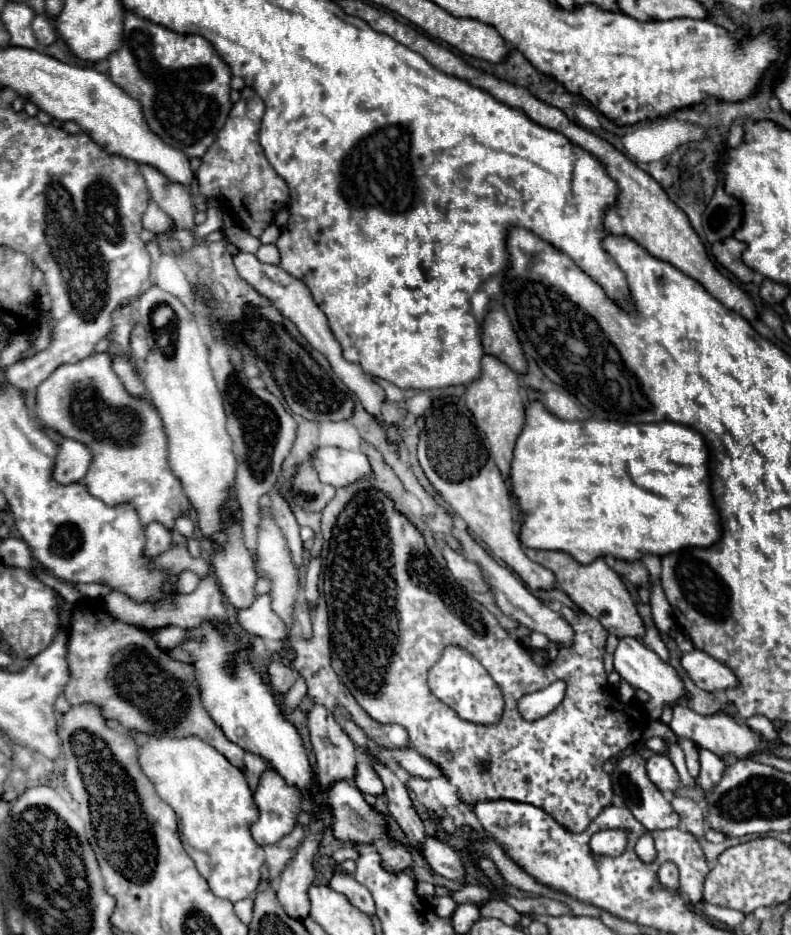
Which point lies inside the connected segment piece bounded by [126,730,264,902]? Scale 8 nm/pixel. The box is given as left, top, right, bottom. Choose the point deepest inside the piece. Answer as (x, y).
(210, 797)

